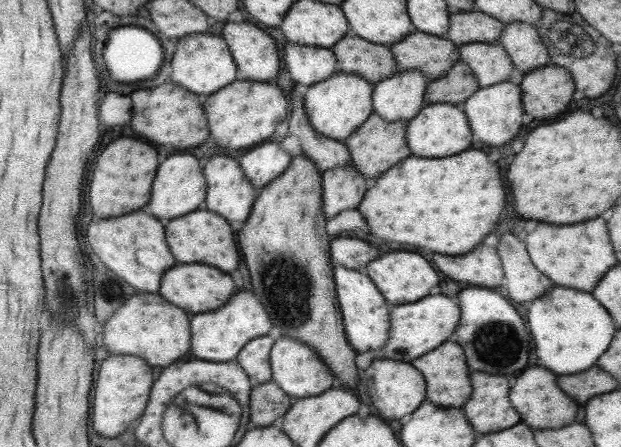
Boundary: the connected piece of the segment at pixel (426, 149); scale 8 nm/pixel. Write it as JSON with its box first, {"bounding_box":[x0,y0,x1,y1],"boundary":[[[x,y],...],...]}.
{"bounding_box":[405,103,473,158],"boundary":[[[429,103],[421,107],[421,110],[408,120],[405,127],[405,144],[413,156],[423,156],[423,158],[443,158],[457,154],[471,144],[473,136],[465,113],[457,110],[457,106],[451,103]]]}

